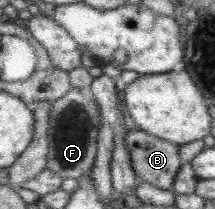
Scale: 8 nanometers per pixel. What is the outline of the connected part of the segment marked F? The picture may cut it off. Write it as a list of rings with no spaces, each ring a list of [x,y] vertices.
[[[72,87],[66,96],[55,100],[51,112],[50,154],[48,168],[60,175],[63,179],[75,178],[79,180],[85,174],[93,173],[98,154],[98,135],[102,126],[102,113],[97,100],[90,91]]]

